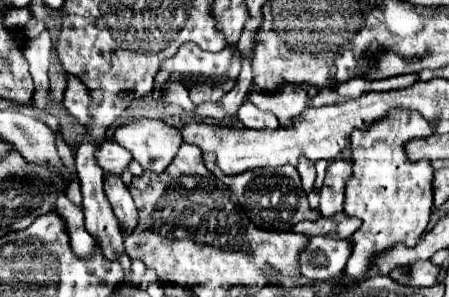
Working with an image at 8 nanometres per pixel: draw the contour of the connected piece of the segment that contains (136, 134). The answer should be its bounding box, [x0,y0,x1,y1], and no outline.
[114,119,182,173]

